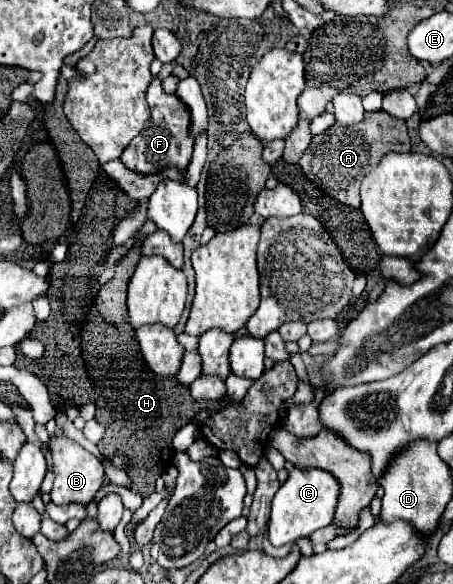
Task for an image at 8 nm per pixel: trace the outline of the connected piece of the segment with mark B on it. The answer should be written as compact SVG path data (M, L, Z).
M56 436L50 440L50 452L52 452L52 466L54 466L54 486L50 492L50 498L54 504L90 504L90 500L94 498L94 494L98 492L98 488L104 482L104 468L100 464L100 460L90 454L88 450L84 450L80 444L76 444L74 440L66 438L66 436Z

